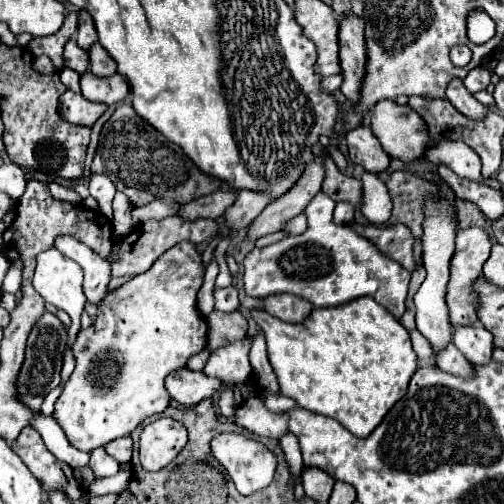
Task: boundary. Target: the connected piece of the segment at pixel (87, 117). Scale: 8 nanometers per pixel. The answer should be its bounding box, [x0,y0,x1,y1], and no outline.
[59,91,107,127]

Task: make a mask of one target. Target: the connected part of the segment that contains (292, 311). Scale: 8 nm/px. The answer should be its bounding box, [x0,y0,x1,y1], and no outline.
[263,293,313,323]

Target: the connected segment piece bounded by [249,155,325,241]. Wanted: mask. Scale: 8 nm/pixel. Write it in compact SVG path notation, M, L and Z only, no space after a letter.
M315 155L313 163L309 163L309 167L305 167L301 179L285 195L271 201L265 207L265 211L261 211L261 215L251 223L249 239L255 241L267 233L275 233L285 225L285 221L303 213L307 203L313 199L313 195L321 191L323 177L325 177L323 157Z

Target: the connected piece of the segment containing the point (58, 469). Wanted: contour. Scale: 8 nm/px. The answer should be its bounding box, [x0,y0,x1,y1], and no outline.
[11,427,85,499]

